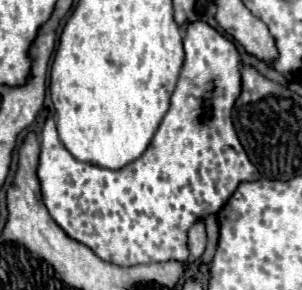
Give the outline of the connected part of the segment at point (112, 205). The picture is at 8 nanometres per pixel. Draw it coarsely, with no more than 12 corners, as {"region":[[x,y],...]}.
{"region":[[190,22],[148,150],[78,162],[42,128],[38,180],[98,258],[188,260],[186,232],[260,178],[232,121],[240,54]]}

